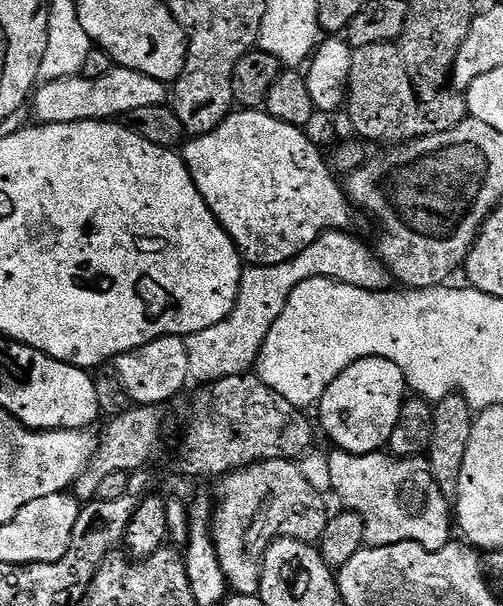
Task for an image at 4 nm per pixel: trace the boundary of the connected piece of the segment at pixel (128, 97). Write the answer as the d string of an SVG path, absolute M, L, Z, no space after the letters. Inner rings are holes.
M116 66L105 77L85 79L82 74L72 79L58 79L42 84L34 92L35 115L40 124L44 123L80 123L90 119L111 121L116 117L125 117L133 109L145 109L145 105L161 105L169 99L168 84L153 77L145 77L139 71Z

